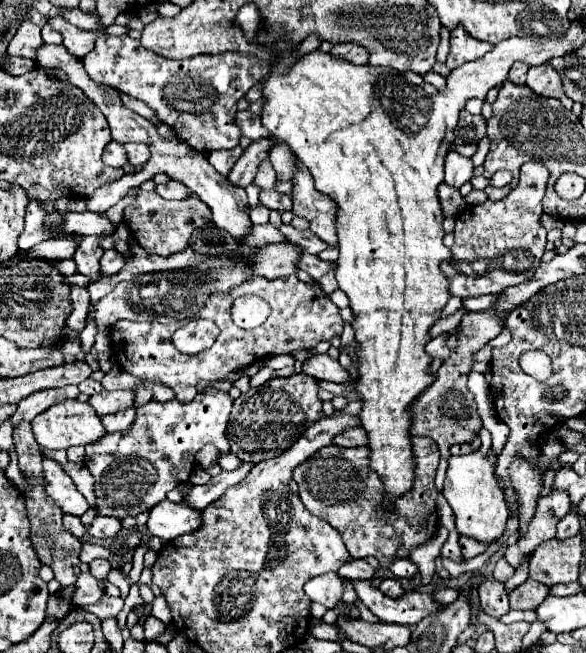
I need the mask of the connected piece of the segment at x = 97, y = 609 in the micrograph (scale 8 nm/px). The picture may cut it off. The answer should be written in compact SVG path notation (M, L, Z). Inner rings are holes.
M104 595L96 605L86 607L86 611L94 613L98 619L108 619L108 617L116 617L122 611L122 607L124 607L124 599Z

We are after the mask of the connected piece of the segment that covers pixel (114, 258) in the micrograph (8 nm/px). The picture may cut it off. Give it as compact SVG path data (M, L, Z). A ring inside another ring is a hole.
M108 249L104 251L102 259L100 259L100 271L104 275L114 275L124 267L124 257L120 257L120 253L116 253L116 249Z

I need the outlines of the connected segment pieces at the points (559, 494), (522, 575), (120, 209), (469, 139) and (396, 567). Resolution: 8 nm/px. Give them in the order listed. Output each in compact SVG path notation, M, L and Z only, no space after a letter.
M552 491L548 497L542 497L538 501L538 509L536 509L536 515L532 519L532 523L528 525L528 531L526 535L512 547L506 549L504 557L506 561L518 569L518 565L534 553L534 549L552 539L554 533L556 533L556 523L570 511L570 499L568 499L568 493L564 491Z
M528 559L528 561L524 561L524 569L518 569L518 571L510 577L510 581L504 585L504 587L506 587L506 591L508 591L508 589L512 591L514 587L518 587L522 581L526 581L526 579L528 579L528 565L530 565L530 559Z
M138 187L128 189L128 193L126 193L114 207L110 207L106 213L102 213L102 217L106 217L108 221L112 221L114 225L122 223L122 213L124 213L124 209L132 203L132 197L136 197L136 193L138 193Z
M460 111L460 121L456 125L454 133L454 143L464 145L464 143L478 143L486 135L486 121L482 115L470 115L468 111Z
M400 559L400 561L394 561L390 565L390 571L396 575L396 577L414 577L418 575L418 565L412 563L410 559Z

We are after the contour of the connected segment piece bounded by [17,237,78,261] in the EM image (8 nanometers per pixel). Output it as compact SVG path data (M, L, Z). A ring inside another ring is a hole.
M64 237L64 239L48 239L42 241L40 245L32 247L27 251L19 250L17 255L26 255L26 257L42 257L42 259L52 259L52 261L62 261L62 259L70 259L76 253L76 241L72 237Z

